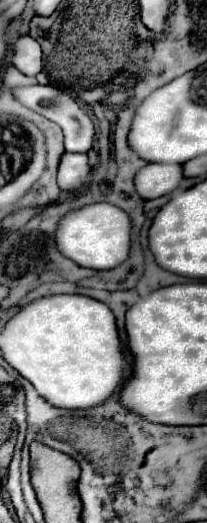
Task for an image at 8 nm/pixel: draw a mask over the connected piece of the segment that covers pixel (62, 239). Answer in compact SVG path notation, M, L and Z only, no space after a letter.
M92 203L80 207L78 211L70 211L70 215L64 215L62 223L58 223L58 233L54 241L58 243L62 255L74 259L74 263L100 271L100 269L112 269L128 259L130 229L132 229L130 217L120 207L110 203Z

